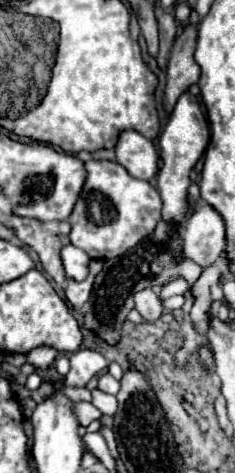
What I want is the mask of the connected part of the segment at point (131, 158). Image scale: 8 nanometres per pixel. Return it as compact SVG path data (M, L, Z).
M123 131L115 145L117 163L121 163L133 177L149 181L157 175L155 145L137 131Z

